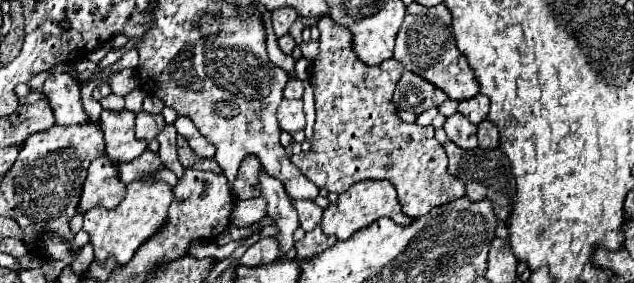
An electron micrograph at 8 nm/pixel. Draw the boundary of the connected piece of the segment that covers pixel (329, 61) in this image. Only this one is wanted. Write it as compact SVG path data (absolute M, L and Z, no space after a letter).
M320 22L320 54L312 68L316 96L316 124L312 148L292 156L292 164L328 192L344 192L360 180L388 180L398 192L402 212L420 218L434 206L462 198L464 184L448 174L444 146L434 138L432 126L406 124L398 116L392 92L404 66L390 58L382 64L364 64L350 46L350 30L332 22Z

